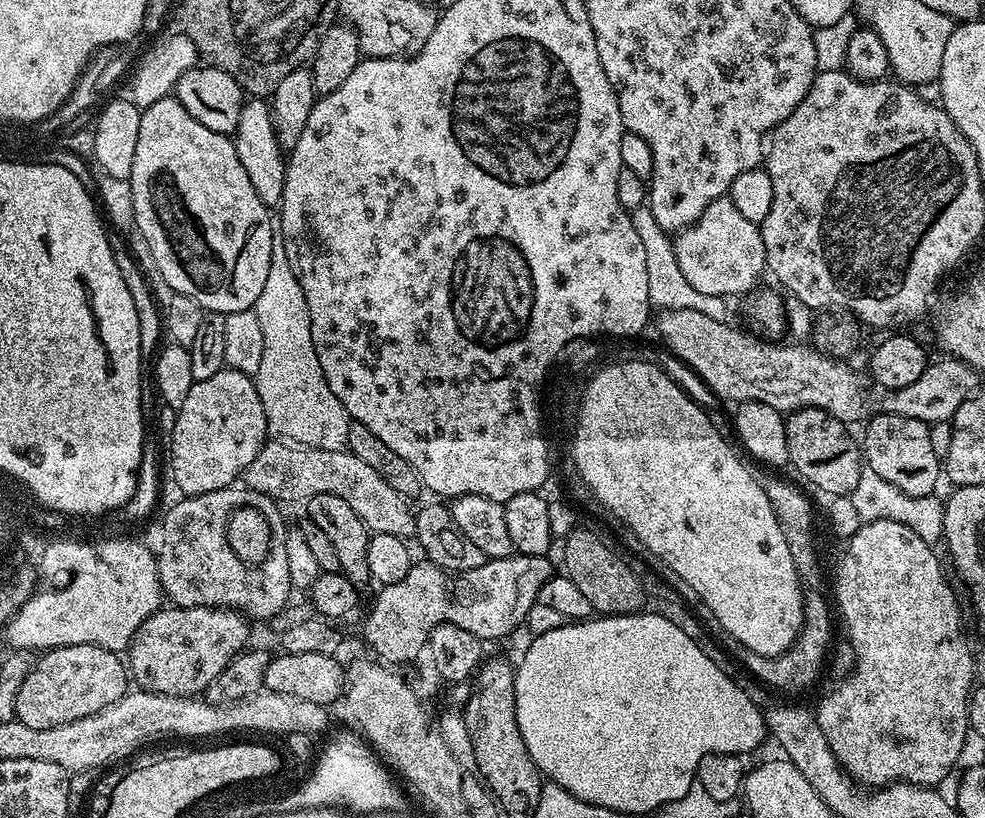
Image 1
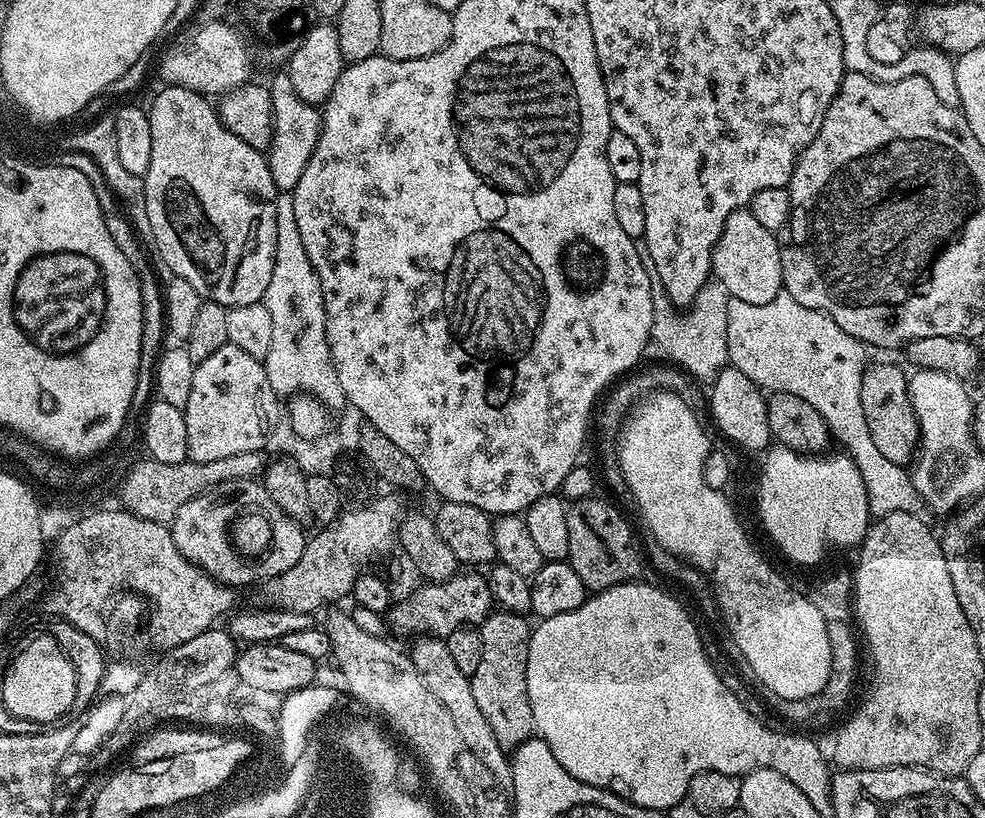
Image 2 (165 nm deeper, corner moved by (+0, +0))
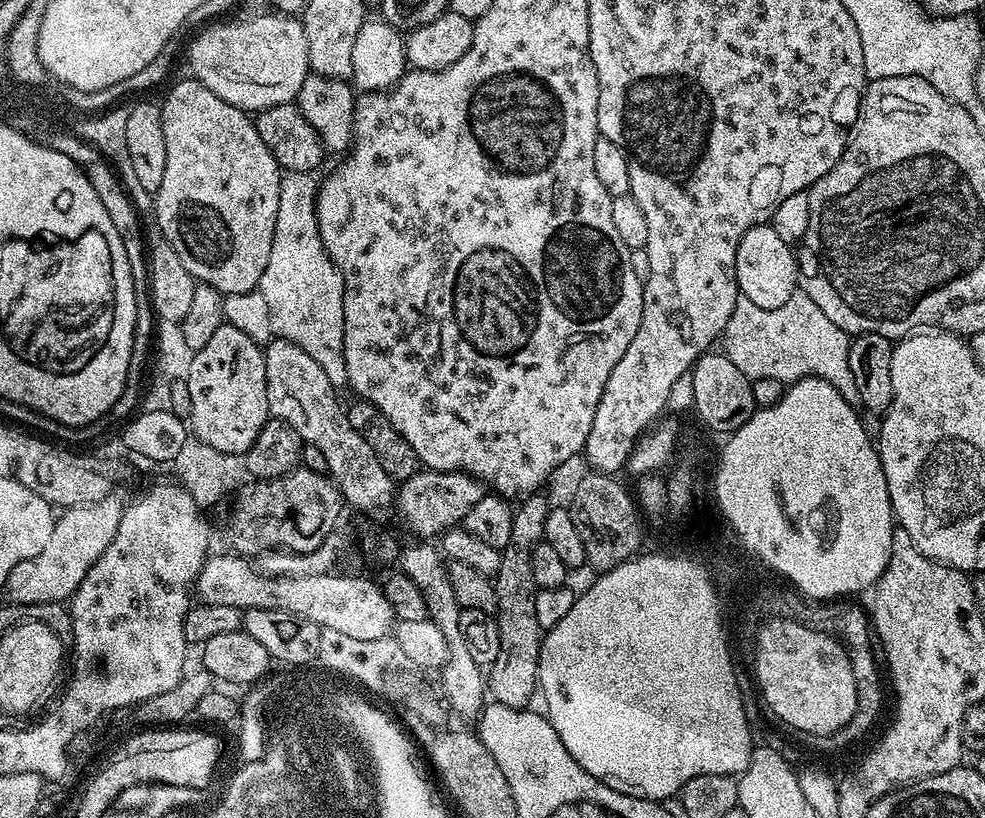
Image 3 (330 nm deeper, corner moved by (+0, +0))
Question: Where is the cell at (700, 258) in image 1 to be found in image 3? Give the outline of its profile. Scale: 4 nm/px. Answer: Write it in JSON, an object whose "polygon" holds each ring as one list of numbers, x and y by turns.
{"polygon":[[771,223,759,224,742,234,736,255,736,287,743,299,766,310,774,310,790,302,792,295,798,291,797,253,793,245,778,238]]}

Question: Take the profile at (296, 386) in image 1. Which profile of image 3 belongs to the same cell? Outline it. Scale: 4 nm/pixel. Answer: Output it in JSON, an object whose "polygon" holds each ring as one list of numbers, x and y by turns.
{"polygon":[[284,172,280,177,280,193,278,194,278,218,274,222,274,242,270,246,270,258,266,258,266,270,262,270,258,291,266,298,266,306,270,306,270,326,273,337,294,342,294,346,302,346,322,371,326,378,337,386,347,385,346,358,344,357,344,283,338,266,328,257,328,251,322,246,322,238,318,234,316,221,316,189,318,180,310,172]]}

